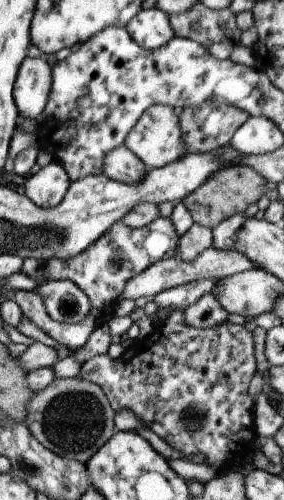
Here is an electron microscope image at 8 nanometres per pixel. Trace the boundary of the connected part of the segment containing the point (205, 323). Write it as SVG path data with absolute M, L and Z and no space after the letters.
M203 294L193 304L183 308L183 324L191 328L209 329L225 322L227 315L215 296Z

